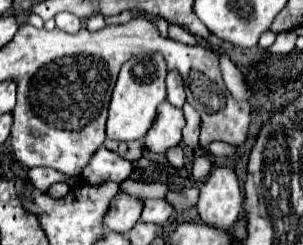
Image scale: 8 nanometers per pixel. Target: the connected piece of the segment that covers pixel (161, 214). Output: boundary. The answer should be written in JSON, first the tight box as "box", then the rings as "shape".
{"box":[141,200,173,226],"shape":[[[145,200],[141,222],[151,222],[155,226],[163,226],[173,212],[173,206],[167,200]]]}

